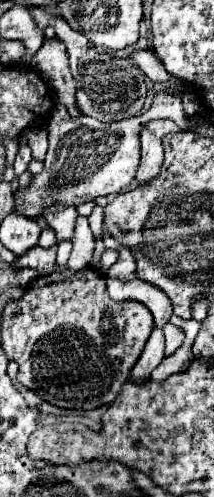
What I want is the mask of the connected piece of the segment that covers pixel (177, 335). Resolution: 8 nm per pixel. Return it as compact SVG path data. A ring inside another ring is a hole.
M167 323L167 325L163 327L163 331L165 331L165 339L167 339L165 355L171 355L171 353L175 353L175 351L181 347L181 343L183 343L183 339L185 339L185 333L183 333L179 327L175 327L173 323Z

